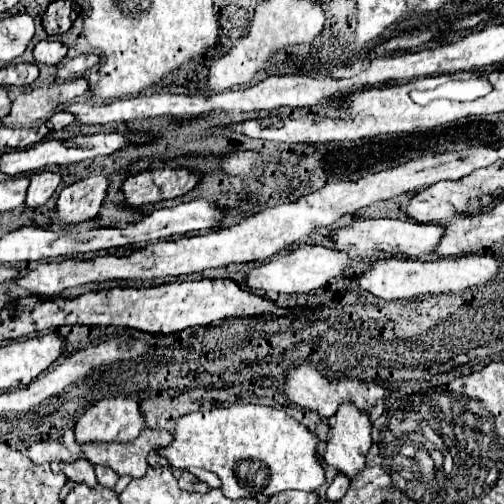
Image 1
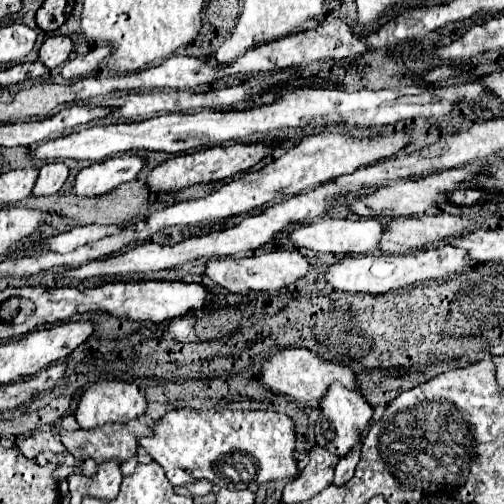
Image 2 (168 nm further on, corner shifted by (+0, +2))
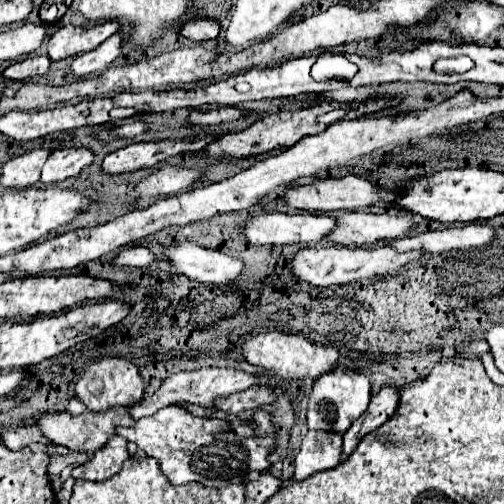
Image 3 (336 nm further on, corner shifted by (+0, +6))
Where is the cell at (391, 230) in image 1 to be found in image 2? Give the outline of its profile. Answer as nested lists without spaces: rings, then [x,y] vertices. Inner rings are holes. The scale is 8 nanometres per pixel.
[[[326,218],[318,222],[310,222],[298,226],[288,234],[288,240],[294,248],[308,248],[316,252],[330,252],[330,254],[364,254],[370,250],[378,250],[378,238],[384,232],[384,226],[374,218],[360,218],[360,220],[344,220],[344,218]]]

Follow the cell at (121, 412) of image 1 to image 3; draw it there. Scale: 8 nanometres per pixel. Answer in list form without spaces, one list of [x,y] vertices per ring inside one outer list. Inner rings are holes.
[[[104,358],[92,364],[86,372],[80,374],[76,382],[76,398],[90,410],[90,412],[104,412],[110,408],[130,408],[138,404],[144,396],[144,382],[140,378],[138,368],[124,360],[124,358]]]

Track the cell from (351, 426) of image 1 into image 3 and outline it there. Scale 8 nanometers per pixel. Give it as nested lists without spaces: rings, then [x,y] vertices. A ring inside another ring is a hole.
[[[336,370],[334,374],[326,374],[314,382],[314,388],[308,398],[308,430],[316,432],[334,432],[344,434],[354,420],[362,416],[370,402],[370,382],[364,374],[350,370]]]

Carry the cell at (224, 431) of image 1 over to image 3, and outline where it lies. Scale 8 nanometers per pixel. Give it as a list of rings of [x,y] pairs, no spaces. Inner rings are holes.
[[[168,406],[150,418],[140,418],[132,428],[118,430],[118,434],[126,436],[126,440],[134,442],[148,456],[156,458],[162,474],[174,486],[190,482],[204,486],[226,486],[242,482],[250,472],[266,472],[272,466],[268,460],[276,448],[276,426],[272,414],[258,410],[248,420],[248,426],[254,430],[254,436],[238,438],[228,420],[200,418],[182,406]]]

